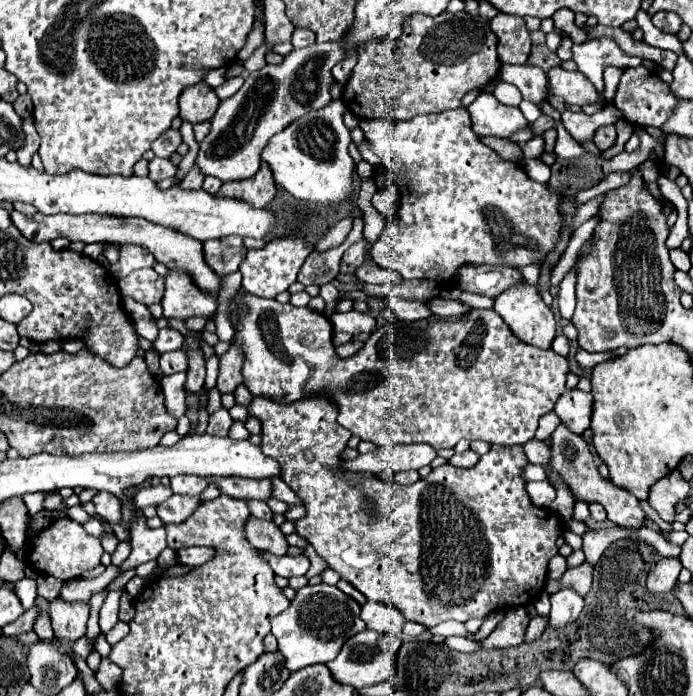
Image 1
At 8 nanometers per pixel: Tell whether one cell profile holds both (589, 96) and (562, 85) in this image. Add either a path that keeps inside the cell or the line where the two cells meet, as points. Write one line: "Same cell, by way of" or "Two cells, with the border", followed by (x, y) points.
Same cell, by way of (576, 86)

